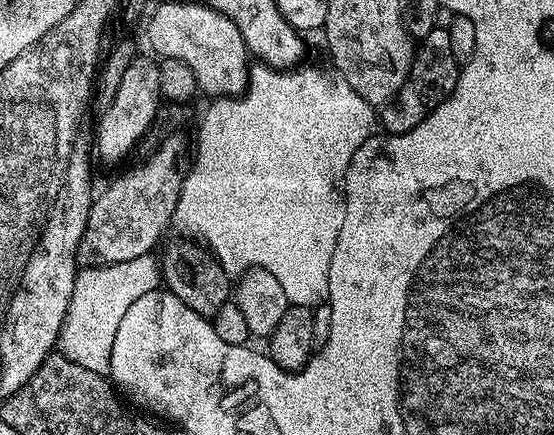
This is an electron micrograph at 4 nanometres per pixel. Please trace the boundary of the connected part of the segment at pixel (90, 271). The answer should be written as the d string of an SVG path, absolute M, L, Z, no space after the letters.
M154 254L133 257L133 261L117 261L104 267L83 267L75 276L73 297L65 313L57 344L58 354L69 361L107 377L111 374L113 337L121 326L129 305L161 283L161 269Z

